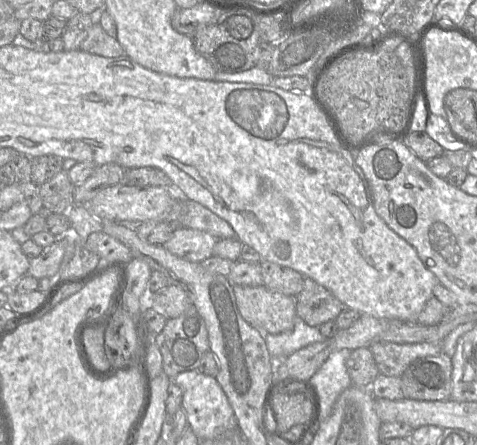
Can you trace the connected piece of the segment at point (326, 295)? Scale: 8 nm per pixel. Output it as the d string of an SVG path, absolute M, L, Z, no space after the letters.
M304 277L303 288L294 298L297 316L309 326L335 320L344 308L329 290L308 277Z

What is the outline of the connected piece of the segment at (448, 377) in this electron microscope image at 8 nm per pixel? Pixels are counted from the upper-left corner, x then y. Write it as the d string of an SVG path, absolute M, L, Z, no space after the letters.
M441 352L413 361L400 376L403 398L449 400L452 392L452 360Z

